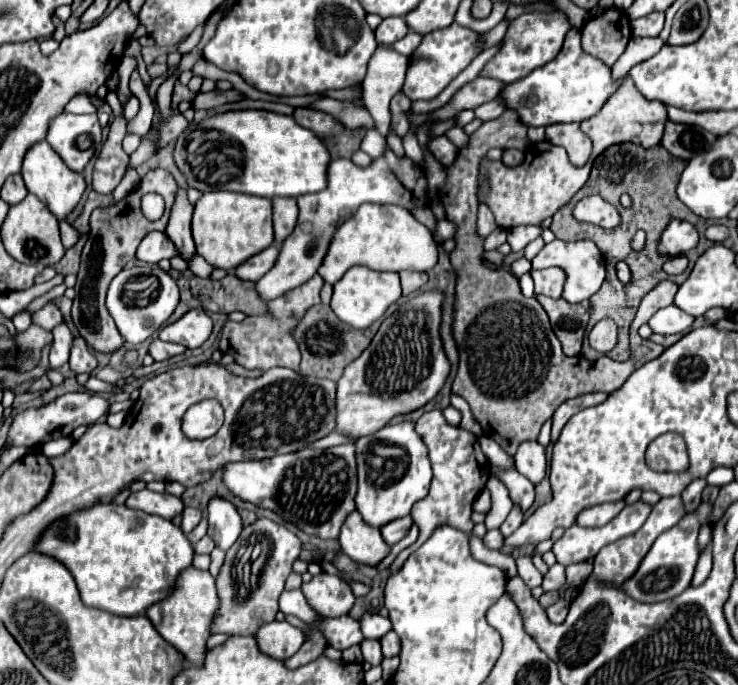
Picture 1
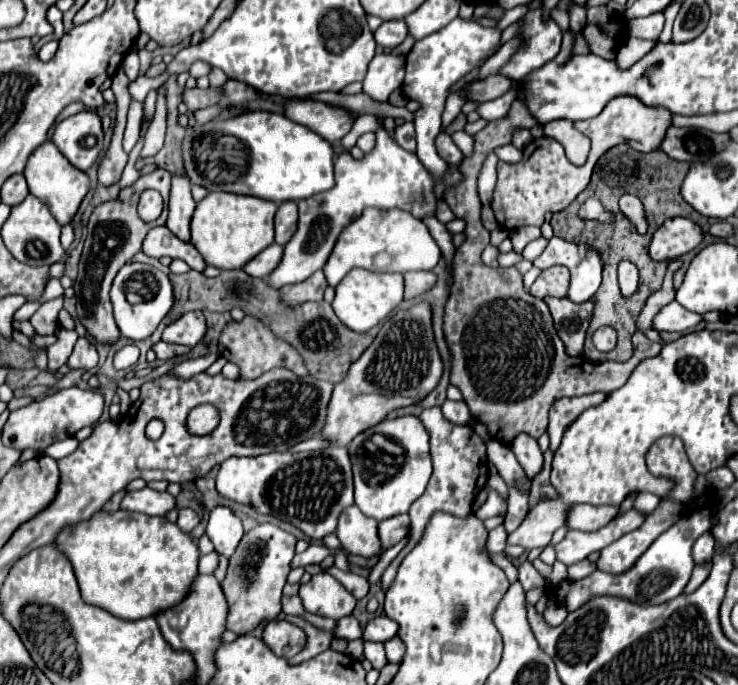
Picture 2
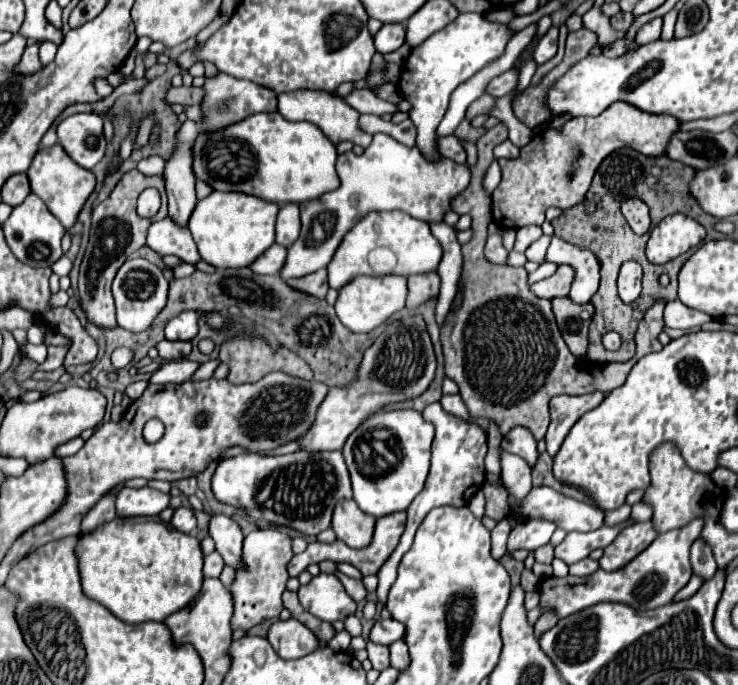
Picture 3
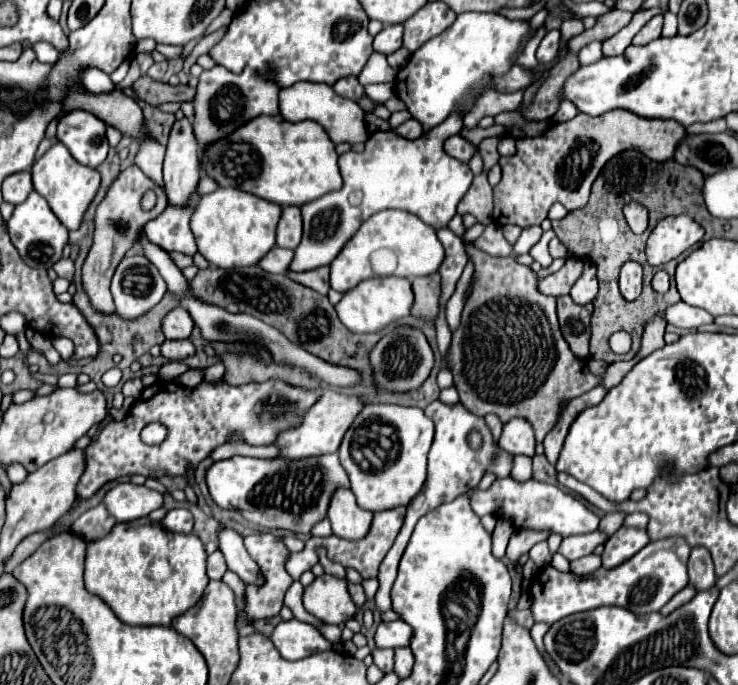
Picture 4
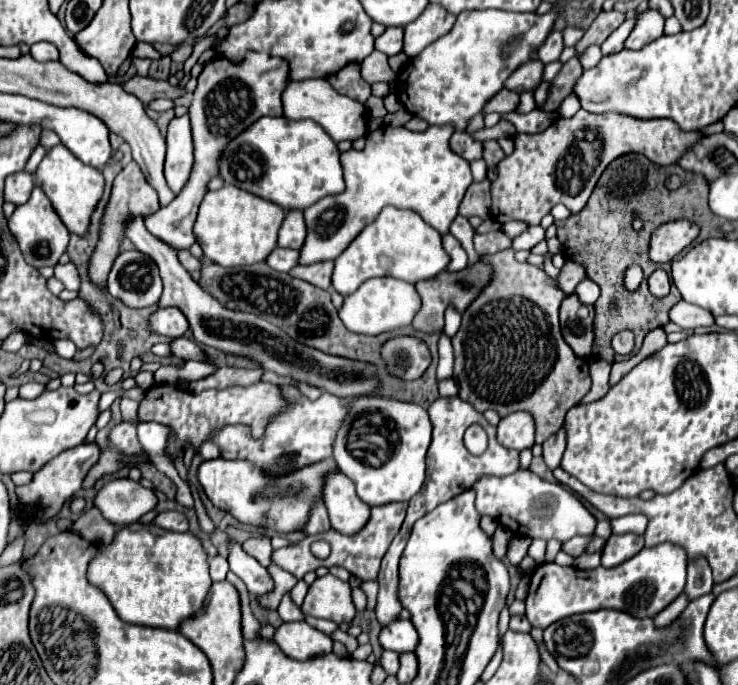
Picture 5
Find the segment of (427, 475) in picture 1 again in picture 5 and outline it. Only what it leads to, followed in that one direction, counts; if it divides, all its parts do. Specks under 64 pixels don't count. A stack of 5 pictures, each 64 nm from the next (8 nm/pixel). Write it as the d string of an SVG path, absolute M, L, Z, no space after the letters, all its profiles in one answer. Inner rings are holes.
M352 398L348 402L350 412L338 430L334 444L334 460L340 470L354 482L356 494L370 508L390 504L390 502L408 502L414 494L420 492L426 480L426 452L432 438L432 424L426 408L412 402L398 402L388 398Z

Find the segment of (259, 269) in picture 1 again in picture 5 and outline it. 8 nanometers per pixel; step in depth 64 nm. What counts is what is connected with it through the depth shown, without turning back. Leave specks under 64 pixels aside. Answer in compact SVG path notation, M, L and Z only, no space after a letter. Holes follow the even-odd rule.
M274 248L274 252L266 258L266 264L278 272L290 272L298 264L298 252L290 248Z

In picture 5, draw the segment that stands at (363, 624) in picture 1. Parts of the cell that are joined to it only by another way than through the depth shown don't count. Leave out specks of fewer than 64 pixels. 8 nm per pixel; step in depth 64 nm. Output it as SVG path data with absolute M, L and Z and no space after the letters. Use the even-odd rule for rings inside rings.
M396 620L396 624L390 624L380 630L378 640L384 650L414 652L414 646L418 644L418 634L410 620Z

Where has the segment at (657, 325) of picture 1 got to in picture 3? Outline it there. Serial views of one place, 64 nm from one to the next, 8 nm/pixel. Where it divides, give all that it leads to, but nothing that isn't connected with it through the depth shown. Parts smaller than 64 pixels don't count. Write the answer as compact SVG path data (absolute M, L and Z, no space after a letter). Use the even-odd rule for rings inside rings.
M672 300L664 308L664 326L666 328L680 328L680 330L692 330L700 328L704 322L710 322L712 318L708 314L702 314L700 310L692 310L684 306L680 300Z

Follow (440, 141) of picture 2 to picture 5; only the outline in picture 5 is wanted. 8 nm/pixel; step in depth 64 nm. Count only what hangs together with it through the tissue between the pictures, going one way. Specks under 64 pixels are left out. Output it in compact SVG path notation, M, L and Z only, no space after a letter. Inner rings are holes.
M454 132L452 138L450 138L450 148L452 148L454 154L462 156L468 162L482 158L482 142L474 140L466 132Z

